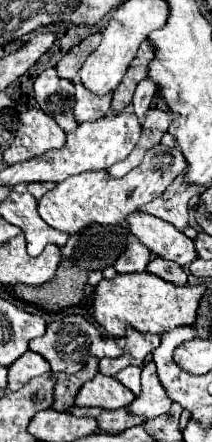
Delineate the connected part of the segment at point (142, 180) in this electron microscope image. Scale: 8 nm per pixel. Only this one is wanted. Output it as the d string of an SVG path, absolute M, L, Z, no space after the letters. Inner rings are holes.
M156 144L146 152L142 164L122 178L114 178L106 170L94 170L70 176L68 180L56 184L38 202L38 214L42 220L46 220L46 224L68 234L76 234L90 224L120 224L128 218L128 214L140 210L144 204L160 196L166 186L182 174L184 168L186 160L178 148Z

